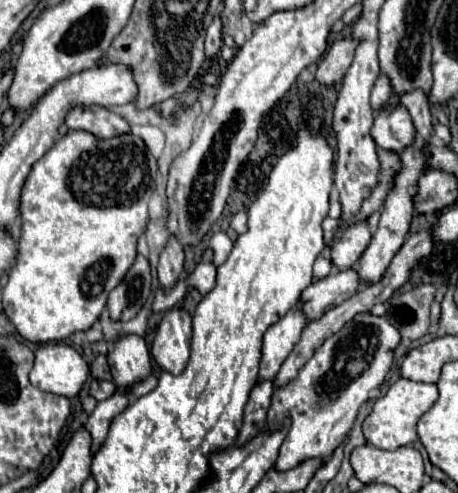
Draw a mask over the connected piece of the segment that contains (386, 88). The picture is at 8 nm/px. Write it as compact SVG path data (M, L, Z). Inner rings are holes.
M381 74L373 86L373 92L371 92L373 110L383 108L389 102L389 98L391 98L391 80L385 74Z

